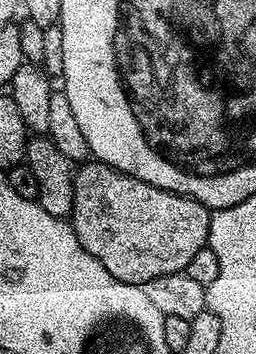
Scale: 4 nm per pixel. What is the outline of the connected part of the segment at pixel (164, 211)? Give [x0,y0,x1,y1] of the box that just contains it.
[72,160,212,286]

